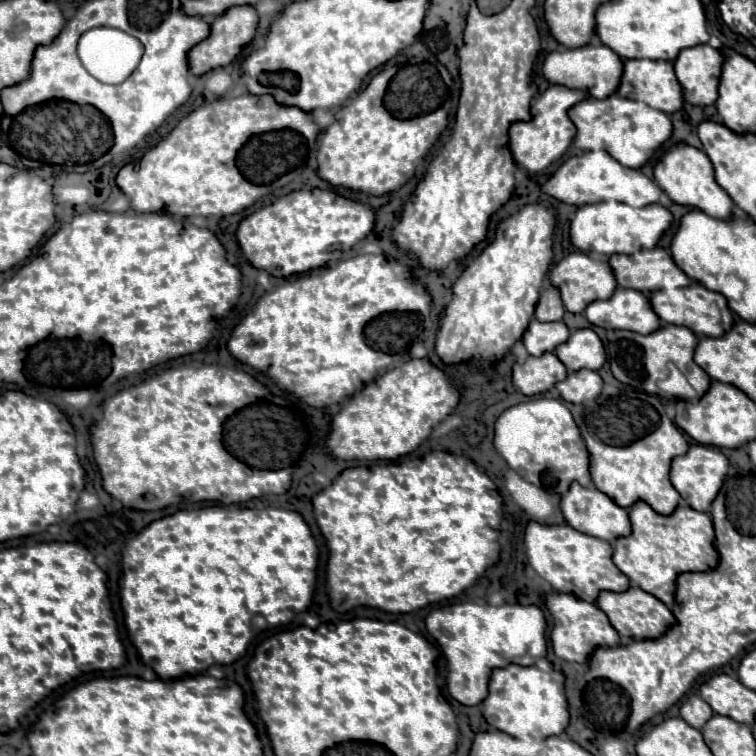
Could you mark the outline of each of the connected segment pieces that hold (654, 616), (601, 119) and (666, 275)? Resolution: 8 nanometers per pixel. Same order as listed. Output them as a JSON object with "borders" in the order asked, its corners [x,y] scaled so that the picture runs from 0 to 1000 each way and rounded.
{"borders":[[[[832,776],[821,784],[795,782],[790,790],[790,803],[806,816],[806,824],[824,845],[869,845],[882,835],[885,827],[893,824],[890,811],[869,790],[845,776]]],[[[816,123],[806,126],[803,131],[771,131],[753,144],[753,157],[763,168],[763,179],[758,192],[771,200],[798,197],[821,218],[845,224],[858,213],[858,208],[888,181],[888,157],[877,147],[869,147],[853,136],[827,131]]],[[[877,327],[853,329],[853,335],[866,337],[808,337],[806,351],[811,356],[819,380],[843,382],[851,388],[874,380],[906,380],[911,366],[890,348],[888,337]]]]}

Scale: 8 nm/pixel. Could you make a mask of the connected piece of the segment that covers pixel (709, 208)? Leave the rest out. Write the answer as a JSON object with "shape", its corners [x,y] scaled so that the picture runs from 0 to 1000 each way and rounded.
{"shape":[[[898,189],[898,192],[882,197],[874,205],[874,210],[866,216],[864,231],[872,242],[872,247],[888,261],[888,266],[893,266],[898,271],[909,271],[909,274],[922,274],[922,276],[927,276],[935,284],[943,284],[948,290],[964,290],[967,287],[970,266],[948,245],[948,239],[943,234],[943,218],[927,197],[909,192],[909,189]]]}

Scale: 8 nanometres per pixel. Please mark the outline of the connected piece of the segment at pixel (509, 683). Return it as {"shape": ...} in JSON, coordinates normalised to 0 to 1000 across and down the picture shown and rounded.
{"shape":[[[689,880],[652,885],[647,919],[639,927],[639,948],[649,962],[676,972],[679,978],[716,980],[729,972],[742,972],[747,967],[747,956],[753,956],[753,943],[747,940],[745,893],[737,888],[721,890],[710,882]]]}

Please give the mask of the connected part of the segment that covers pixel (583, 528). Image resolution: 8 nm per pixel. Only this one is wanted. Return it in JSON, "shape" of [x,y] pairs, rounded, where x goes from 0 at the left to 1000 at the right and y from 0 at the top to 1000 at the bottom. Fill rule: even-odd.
{"shape":[[[755,639],[753,649],[742,657],[742,676],[745,676],[747,689],[758,700],[784,708],[784,710],[792,710],[806,718],[811,718],[821,708],[832,708],[832,702],[835,702],[829,673],[819,671],[808,657],[803,657],[800,652],[795,652],[787,644],[769,644],[766,639]]]}

